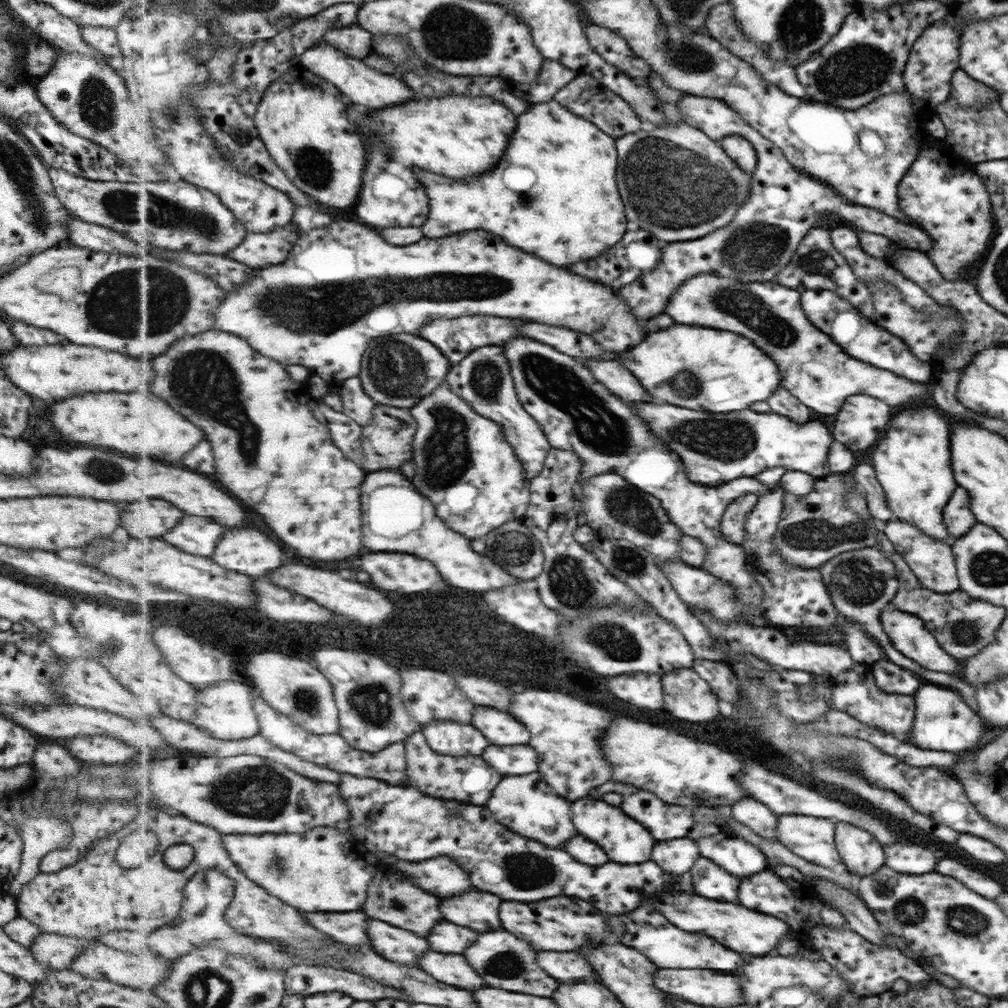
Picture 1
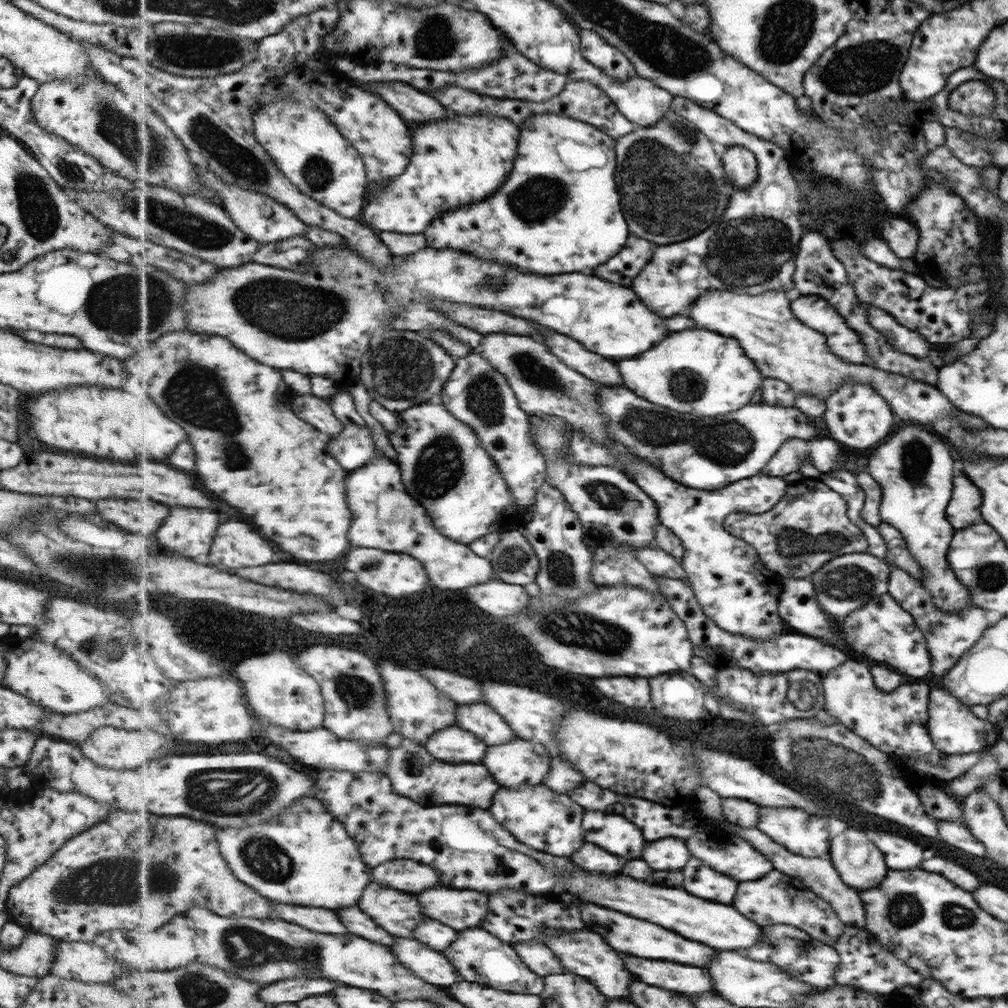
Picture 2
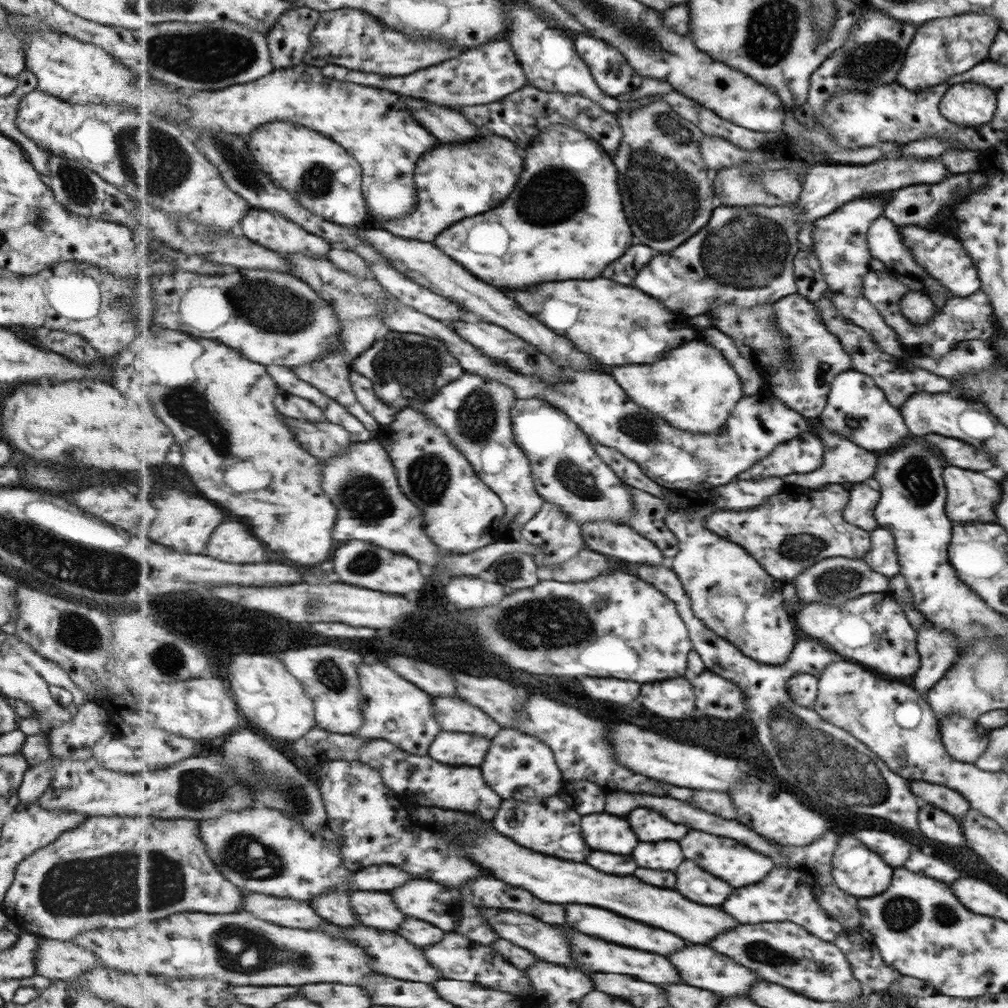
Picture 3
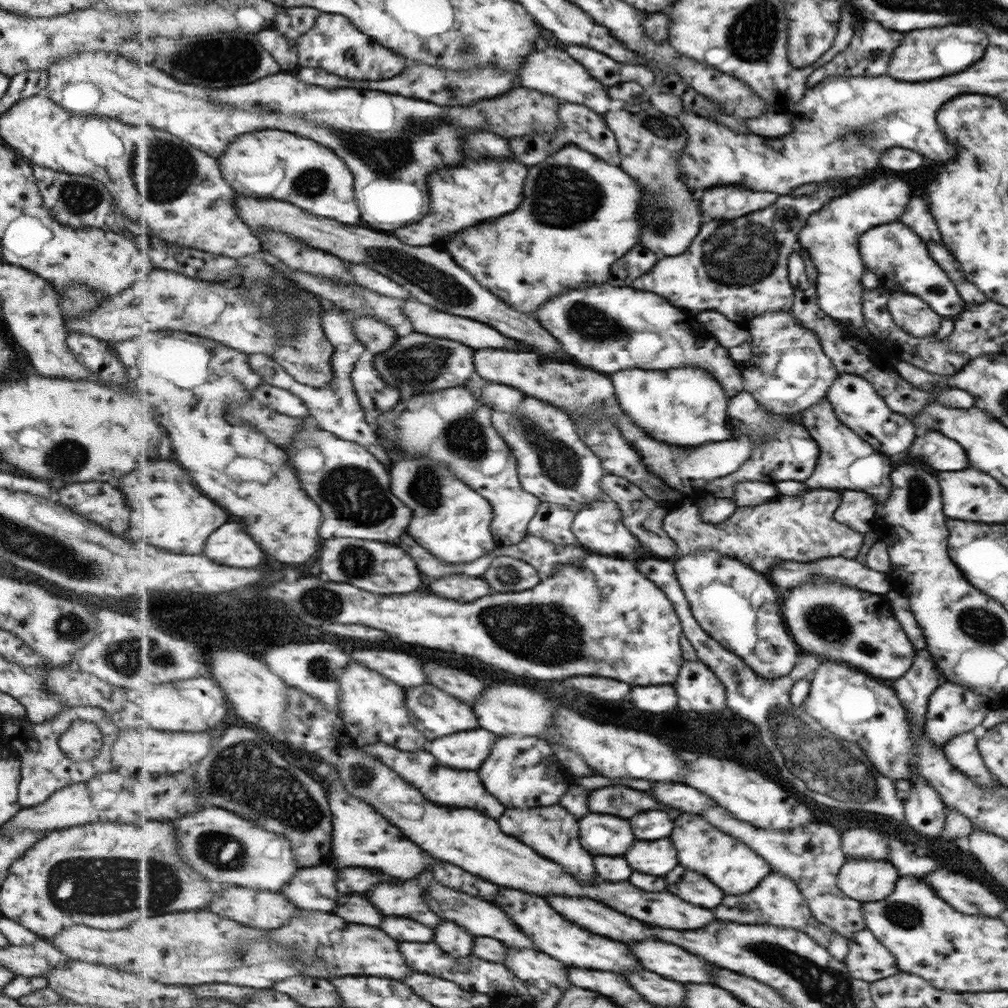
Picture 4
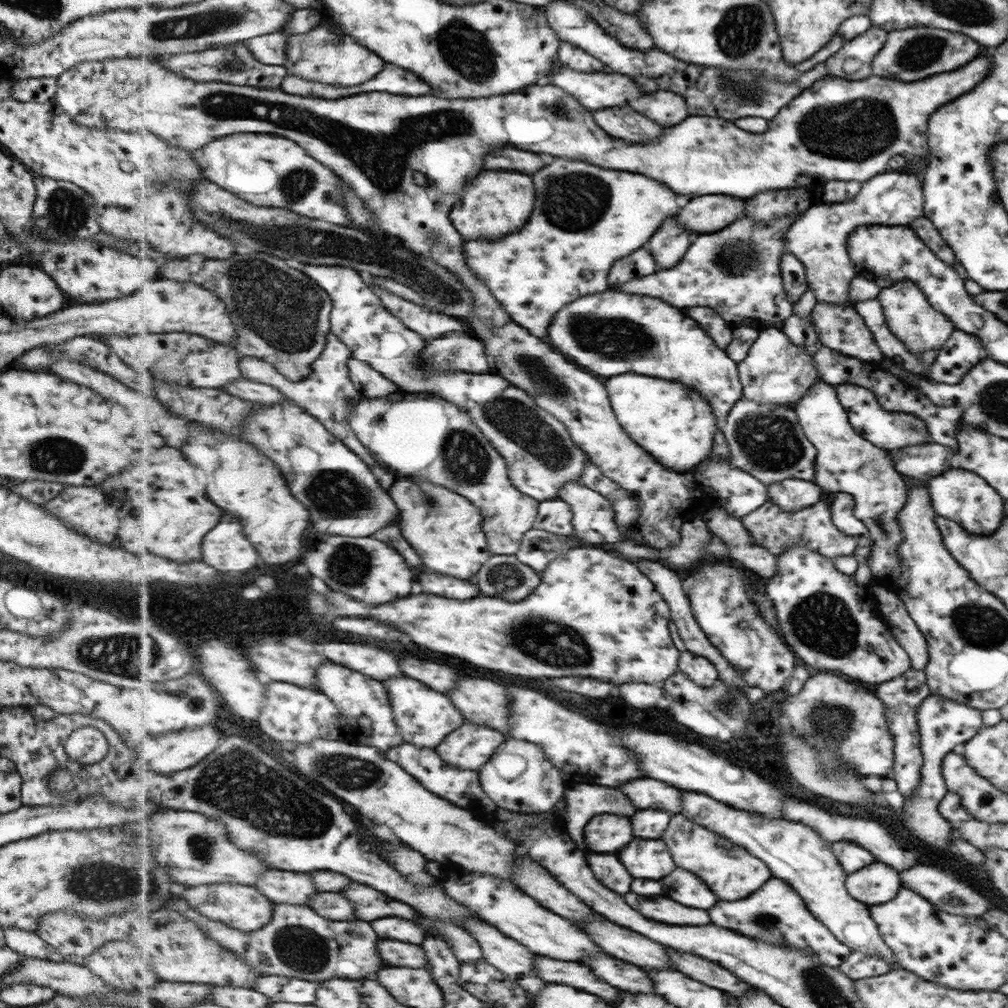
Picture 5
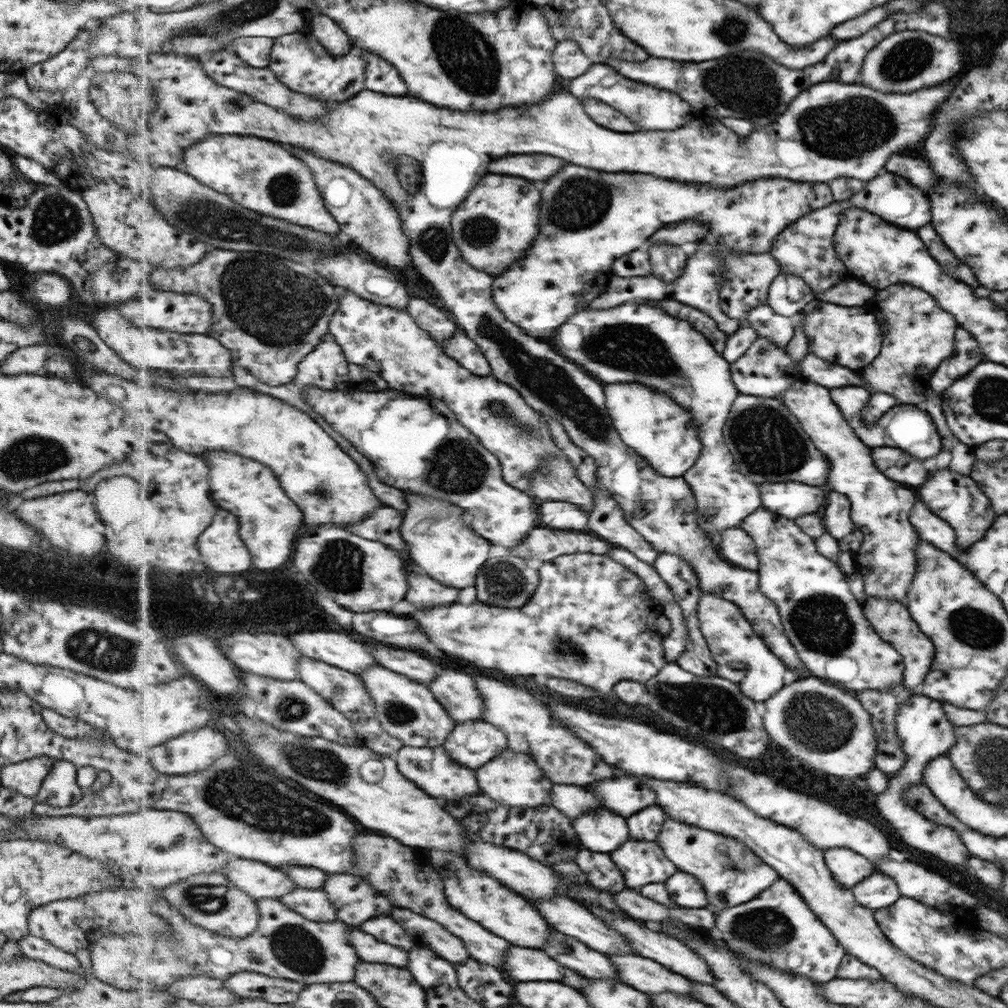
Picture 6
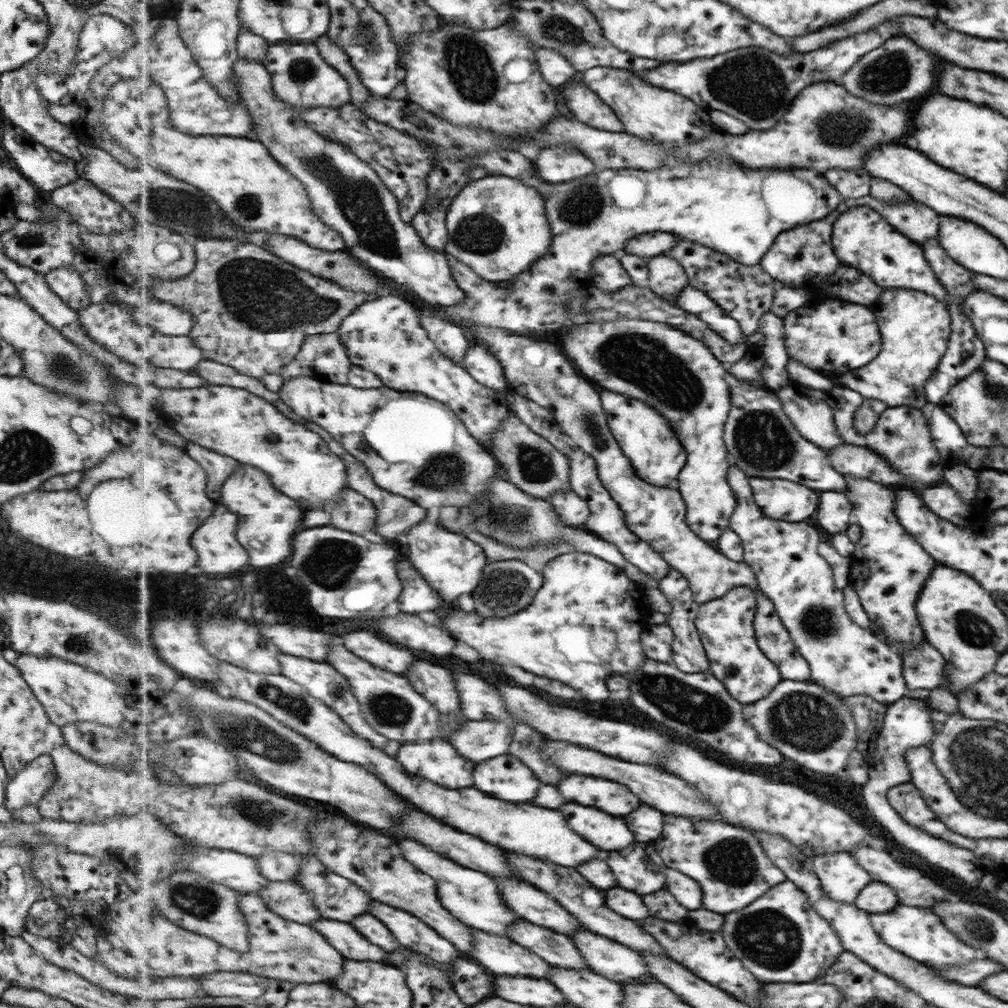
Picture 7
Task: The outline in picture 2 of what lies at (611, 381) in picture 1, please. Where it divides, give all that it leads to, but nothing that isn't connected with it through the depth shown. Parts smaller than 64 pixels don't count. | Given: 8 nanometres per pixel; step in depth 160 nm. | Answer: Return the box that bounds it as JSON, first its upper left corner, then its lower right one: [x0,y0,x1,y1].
[535,325,625,385]

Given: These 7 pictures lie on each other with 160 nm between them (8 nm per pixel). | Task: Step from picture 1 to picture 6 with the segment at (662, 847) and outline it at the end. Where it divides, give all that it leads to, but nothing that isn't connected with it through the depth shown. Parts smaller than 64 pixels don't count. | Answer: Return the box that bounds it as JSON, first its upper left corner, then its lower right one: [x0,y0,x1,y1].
[611,840,677,888]

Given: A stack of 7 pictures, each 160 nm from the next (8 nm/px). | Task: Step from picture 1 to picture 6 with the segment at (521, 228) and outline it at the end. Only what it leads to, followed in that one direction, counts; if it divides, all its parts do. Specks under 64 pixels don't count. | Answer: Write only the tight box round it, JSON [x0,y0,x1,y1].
[490,166,833,336]

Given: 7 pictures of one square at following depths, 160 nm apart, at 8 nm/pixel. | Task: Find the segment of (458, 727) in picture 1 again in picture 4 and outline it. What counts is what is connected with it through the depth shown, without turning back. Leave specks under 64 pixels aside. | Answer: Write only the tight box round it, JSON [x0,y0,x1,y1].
[429,727,498,770]

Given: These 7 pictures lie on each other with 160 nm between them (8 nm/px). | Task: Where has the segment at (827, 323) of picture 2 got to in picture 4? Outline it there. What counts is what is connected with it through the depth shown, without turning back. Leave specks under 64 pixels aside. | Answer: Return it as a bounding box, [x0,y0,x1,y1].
[742,310,839,416]

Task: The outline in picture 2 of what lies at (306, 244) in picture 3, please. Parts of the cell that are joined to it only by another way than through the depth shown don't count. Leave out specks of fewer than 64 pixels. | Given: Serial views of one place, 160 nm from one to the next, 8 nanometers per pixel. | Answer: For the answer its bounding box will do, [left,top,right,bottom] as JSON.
[197,167,308,243]

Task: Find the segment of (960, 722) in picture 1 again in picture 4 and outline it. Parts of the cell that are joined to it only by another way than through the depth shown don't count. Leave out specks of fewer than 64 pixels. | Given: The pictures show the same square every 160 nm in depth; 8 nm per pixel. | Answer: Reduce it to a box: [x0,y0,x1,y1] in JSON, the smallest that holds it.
[942,730,996,788]

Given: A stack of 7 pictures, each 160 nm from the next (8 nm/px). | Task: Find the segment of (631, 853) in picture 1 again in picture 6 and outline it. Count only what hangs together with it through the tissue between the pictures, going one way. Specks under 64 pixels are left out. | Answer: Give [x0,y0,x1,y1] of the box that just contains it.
[575,808,629,852]

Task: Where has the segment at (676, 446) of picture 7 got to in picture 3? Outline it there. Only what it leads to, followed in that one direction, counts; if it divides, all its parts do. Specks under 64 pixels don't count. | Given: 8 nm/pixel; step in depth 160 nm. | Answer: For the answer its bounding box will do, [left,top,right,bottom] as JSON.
[612,339,745,432]

